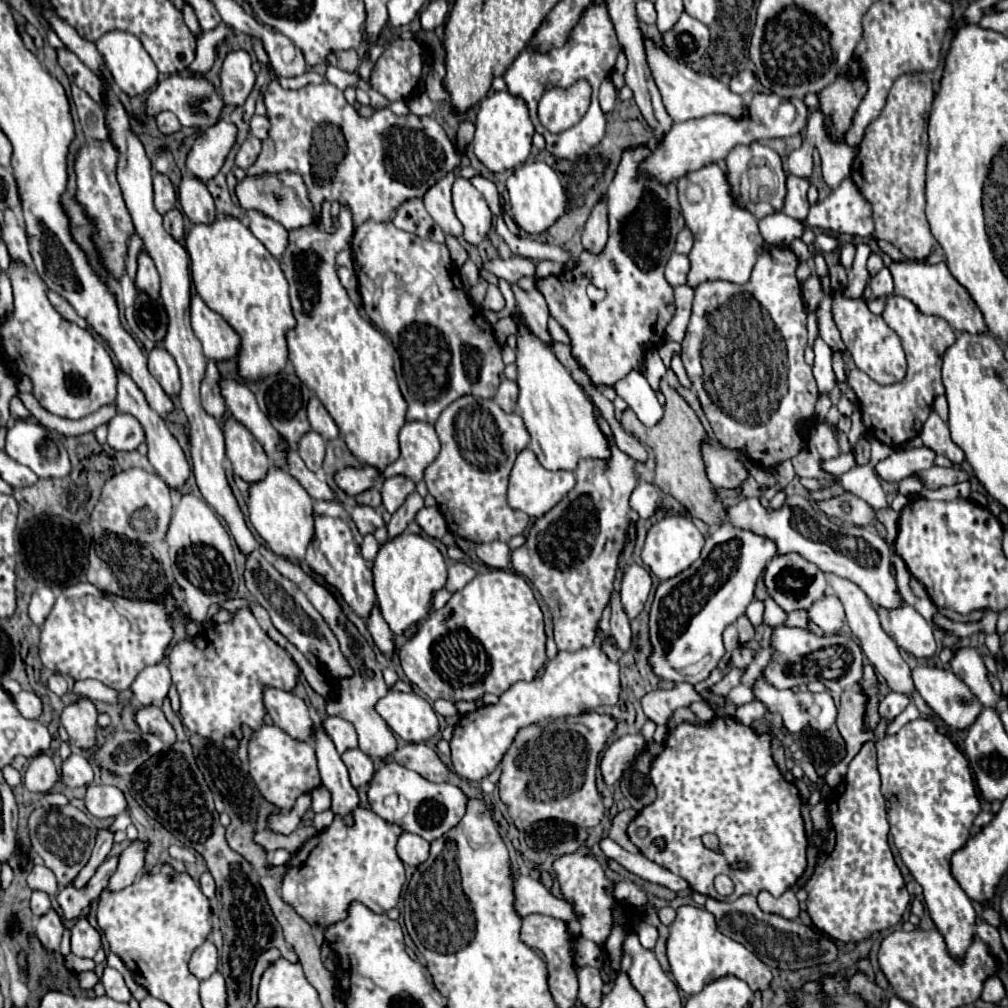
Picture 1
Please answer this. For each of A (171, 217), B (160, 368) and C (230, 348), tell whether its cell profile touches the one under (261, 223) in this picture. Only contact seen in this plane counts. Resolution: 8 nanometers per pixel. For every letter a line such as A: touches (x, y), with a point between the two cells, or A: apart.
A: apart
B: apart
C: apart

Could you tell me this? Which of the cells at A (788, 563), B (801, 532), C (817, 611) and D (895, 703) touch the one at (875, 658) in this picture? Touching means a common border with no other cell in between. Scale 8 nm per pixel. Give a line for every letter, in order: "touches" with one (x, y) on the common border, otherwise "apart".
A: touches (827, 583)
B: touches (856, 584)
C: touches (841, 603)
D: touches (901, 692)

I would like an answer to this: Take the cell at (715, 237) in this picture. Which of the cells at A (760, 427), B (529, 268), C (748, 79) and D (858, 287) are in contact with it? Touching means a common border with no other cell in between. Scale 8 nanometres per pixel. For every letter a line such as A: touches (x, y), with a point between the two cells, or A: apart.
A: touches (732, 281)
B: apart
C: apart
D: apart

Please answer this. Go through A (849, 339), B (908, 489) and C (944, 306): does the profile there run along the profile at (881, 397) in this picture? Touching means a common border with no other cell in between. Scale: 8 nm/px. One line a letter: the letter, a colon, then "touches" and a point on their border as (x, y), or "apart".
A: touches (904, 356)
B: apart
C: touches (924, 313)

